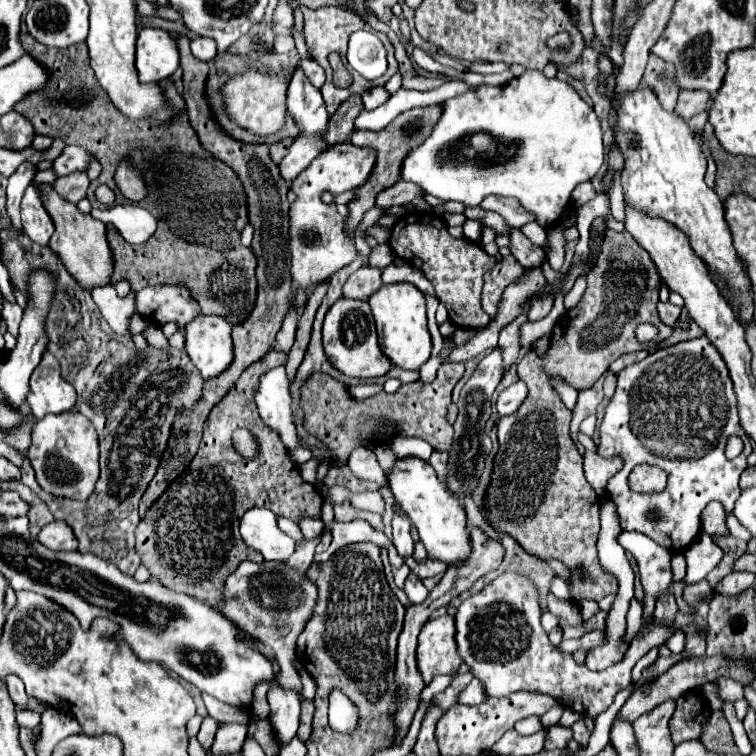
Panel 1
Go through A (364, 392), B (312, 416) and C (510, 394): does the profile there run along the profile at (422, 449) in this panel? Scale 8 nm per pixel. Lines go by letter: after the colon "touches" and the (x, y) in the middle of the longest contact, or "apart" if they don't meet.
A: apart
B: touches (414, 437)
C: apart

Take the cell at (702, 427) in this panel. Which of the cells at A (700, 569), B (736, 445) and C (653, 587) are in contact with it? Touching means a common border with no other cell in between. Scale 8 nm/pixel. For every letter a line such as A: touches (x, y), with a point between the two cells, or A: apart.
A: touches (693, 541)
B: touches (725, 446)
C: touches (650, 538)

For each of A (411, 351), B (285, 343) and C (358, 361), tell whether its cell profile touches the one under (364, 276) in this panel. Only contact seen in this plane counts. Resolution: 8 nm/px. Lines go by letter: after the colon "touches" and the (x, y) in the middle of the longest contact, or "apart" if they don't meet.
A: touches (375, 291)
B: apart
C: touches (354, 298)

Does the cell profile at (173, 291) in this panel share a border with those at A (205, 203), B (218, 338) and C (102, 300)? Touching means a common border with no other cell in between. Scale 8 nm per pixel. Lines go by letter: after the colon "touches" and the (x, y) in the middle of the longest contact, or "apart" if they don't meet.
A: touches (173, 283)
B: touches (190, 322)
C: touches (135, 302)

